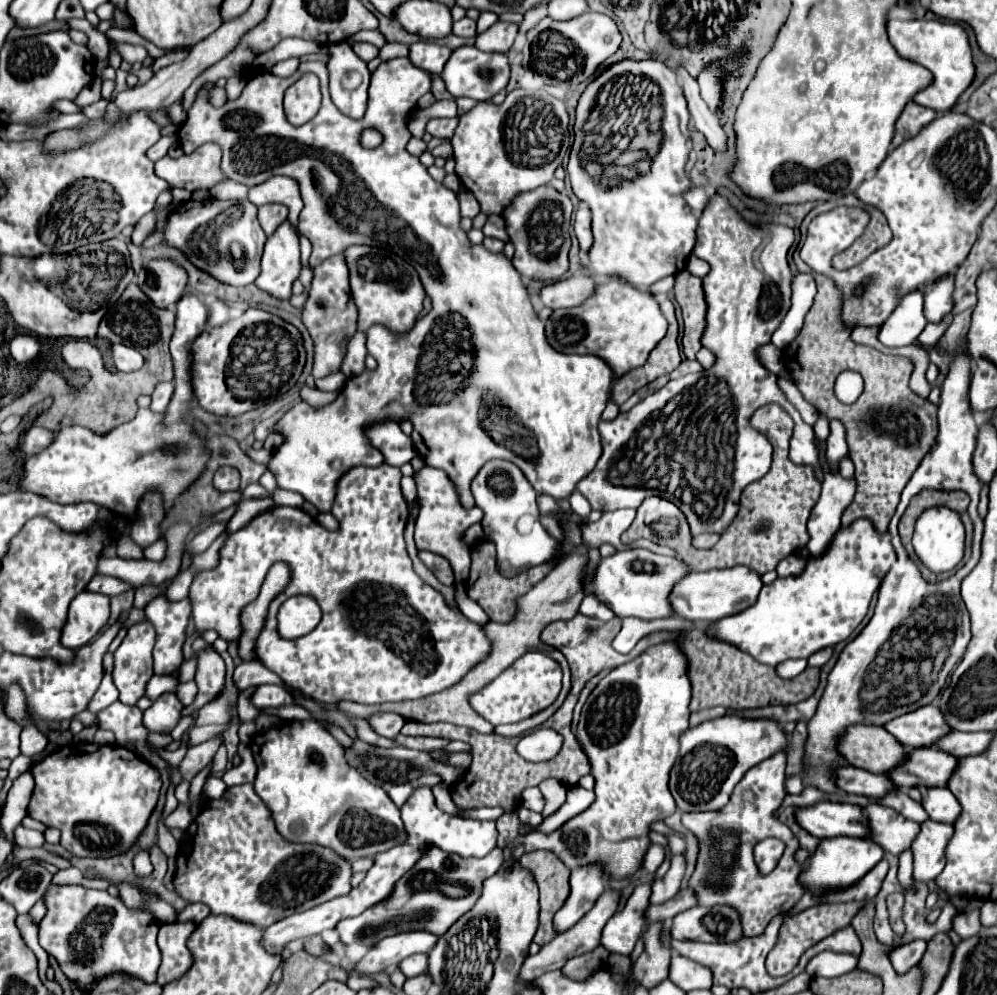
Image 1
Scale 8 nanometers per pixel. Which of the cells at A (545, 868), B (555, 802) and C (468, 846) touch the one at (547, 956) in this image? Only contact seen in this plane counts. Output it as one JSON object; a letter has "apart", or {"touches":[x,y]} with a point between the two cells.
{"A":{"touches":[550,940]},"B":"apart","C":"apart"}

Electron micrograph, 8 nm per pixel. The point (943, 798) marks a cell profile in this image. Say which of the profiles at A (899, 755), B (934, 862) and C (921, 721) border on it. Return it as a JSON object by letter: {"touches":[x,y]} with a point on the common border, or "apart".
{"A":"apart","B":{"touches":[940,821]},"C":"apart"}

